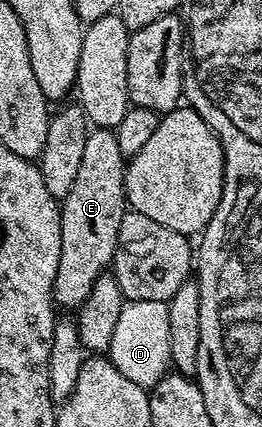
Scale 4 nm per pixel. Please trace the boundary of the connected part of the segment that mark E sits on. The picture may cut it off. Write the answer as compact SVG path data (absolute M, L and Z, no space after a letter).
M93 128L87 138L79 175L71 185L71 194L60 201L61 245L59 270L55 274L53 303L58 309L80 309L81 303L91 294L91 288L100 276L106 275L112 265L119 238L119 222L127 211L125 198L125 170L127 157L119 150L116 131Z

